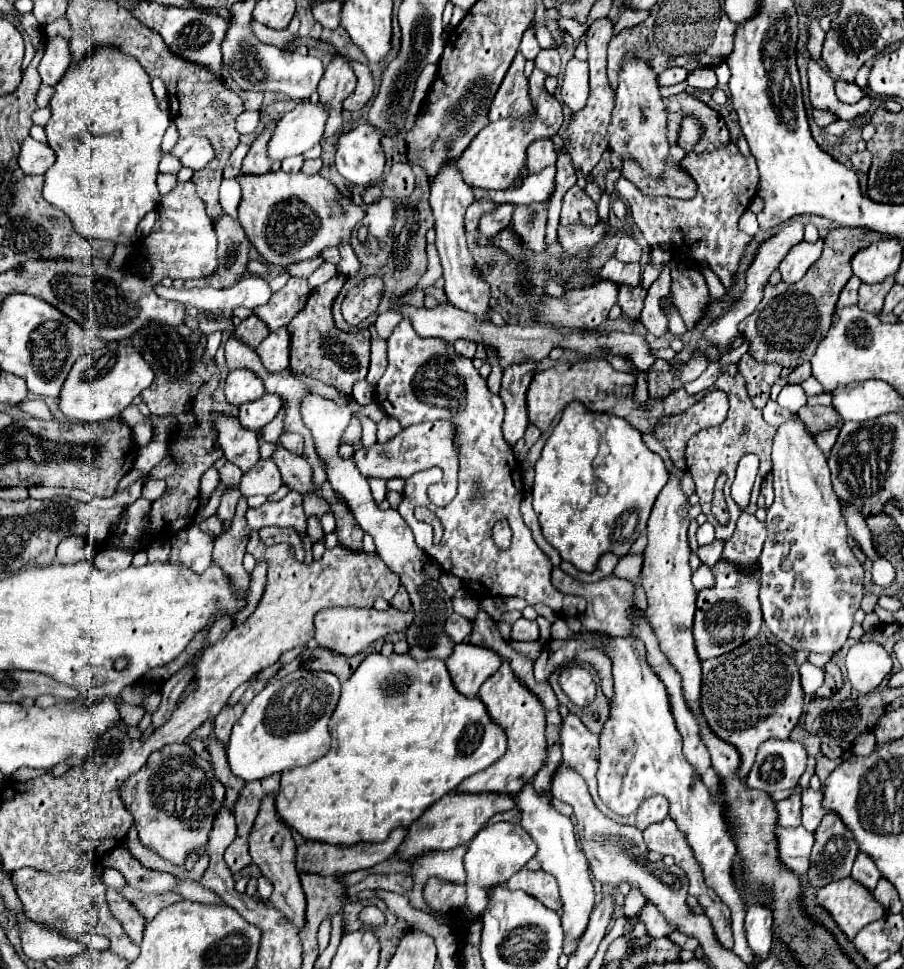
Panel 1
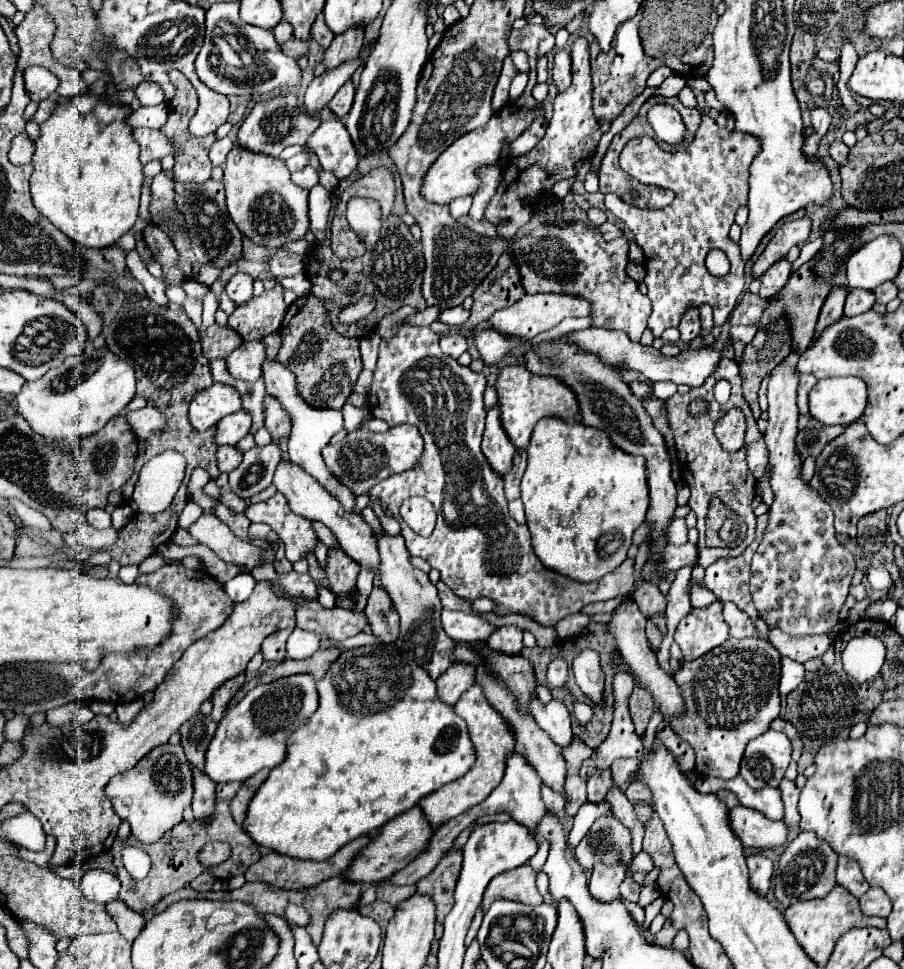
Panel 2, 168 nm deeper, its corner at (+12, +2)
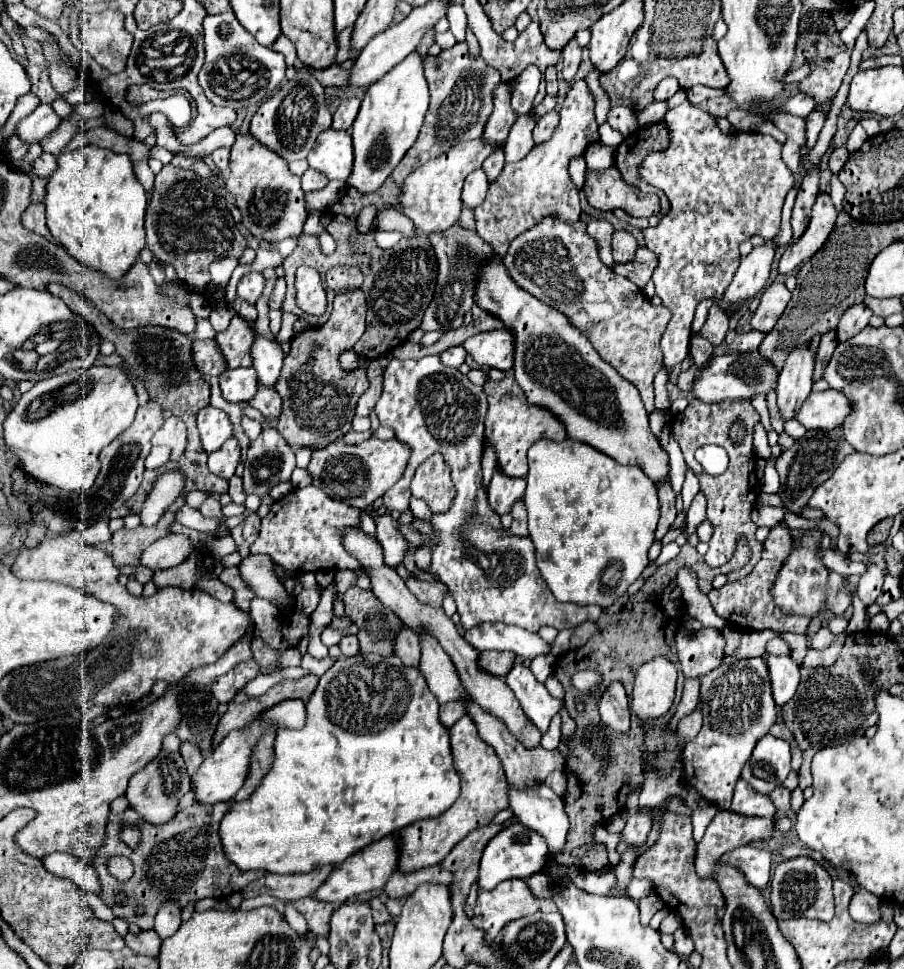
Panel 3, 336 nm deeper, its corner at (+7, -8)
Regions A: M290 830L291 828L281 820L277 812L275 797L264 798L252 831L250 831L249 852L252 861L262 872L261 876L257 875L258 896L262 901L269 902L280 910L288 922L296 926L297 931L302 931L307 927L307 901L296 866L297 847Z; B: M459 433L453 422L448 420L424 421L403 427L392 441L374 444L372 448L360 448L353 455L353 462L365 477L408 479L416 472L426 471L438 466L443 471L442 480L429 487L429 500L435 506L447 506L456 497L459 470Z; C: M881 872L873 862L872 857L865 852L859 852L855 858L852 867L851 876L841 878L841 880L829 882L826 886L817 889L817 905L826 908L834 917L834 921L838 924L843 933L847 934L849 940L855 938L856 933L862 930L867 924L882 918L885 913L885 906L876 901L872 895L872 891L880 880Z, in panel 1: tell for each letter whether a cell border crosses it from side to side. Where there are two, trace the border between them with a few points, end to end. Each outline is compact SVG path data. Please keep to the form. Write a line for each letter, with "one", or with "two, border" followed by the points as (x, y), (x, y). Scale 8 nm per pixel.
A: two, border (262, 875), (273, 886), (268, 901)
B: one
C: two, border (850, 877), (862, 883), (871, 891)

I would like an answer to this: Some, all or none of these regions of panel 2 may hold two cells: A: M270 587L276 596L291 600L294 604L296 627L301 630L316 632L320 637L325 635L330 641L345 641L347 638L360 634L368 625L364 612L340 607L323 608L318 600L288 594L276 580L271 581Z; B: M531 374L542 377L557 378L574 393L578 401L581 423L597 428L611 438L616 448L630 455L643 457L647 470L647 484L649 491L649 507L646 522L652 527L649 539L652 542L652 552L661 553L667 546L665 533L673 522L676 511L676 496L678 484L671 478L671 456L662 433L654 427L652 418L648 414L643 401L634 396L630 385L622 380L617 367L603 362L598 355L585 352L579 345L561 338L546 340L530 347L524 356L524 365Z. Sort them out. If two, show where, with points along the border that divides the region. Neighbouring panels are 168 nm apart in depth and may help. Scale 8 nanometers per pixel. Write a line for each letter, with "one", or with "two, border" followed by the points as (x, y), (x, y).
A: one
B: one

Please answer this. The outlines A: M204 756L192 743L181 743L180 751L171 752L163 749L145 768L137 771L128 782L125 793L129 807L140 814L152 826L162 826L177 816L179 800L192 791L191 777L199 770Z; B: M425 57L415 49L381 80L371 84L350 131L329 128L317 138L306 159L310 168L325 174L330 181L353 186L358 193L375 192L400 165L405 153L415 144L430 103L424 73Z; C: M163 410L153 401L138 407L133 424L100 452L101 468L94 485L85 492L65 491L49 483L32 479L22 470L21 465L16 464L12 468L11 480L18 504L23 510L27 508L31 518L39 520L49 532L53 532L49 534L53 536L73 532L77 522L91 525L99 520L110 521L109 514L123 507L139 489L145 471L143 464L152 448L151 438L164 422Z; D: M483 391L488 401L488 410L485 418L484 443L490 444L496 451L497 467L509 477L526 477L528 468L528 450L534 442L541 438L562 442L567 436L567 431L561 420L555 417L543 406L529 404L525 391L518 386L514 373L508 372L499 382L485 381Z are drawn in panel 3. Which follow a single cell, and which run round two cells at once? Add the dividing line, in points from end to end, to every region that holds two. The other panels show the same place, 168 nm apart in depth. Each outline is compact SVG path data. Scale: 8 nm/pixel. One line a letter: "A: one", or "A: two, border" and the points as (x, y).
A: two, border (180, 751), (179, 753), (184, 761), (186, 772), (190, 777)
B: two, border (349, 132), (353, 160), (352, 169), (347, 179), (348, 182)
C: one
D: one

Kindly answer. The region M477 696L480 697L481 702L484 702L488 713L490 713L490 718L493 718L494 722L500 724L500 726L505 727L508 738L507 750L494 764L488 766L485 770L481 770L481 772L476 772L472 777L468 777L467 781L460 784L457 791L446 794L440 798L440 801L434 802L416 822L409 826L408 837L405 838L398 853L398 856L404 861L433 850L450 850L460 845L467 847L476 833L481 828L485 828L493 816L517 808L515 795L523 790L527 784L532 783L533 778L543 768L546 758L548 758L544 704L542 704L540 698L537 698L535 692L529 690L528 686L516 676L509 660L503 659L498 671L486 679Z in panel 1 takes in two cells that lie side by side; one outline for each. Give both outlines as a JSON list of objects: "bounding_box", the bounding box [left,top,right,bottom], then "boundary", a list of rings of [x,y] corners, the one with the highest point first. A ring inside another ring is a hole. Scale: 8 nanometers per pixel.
[{"bounding_box":[457,659,548,794],"boundary":[[[503,659],[498,671],[486,679],[478,691],[480,701],[484,702],[490,718],[505,727],[508,738],[507,750],[499,760],[481,772],[476,772],[460,784],[457,791],[469,793],[509,793],[518,794],[527,784],[531,784],[538,771],[548,758],[546,738],[546,714],[544,704],[535,692],[529,690],[516,676],[509,660]]]},{"bounding_box":[398,791,517,861],"boundary":[[[453,791],[434,802],[416,822],[409,826],[408,837],[399,848],[398,856],[404,861],[433,850],[450,850],[456,846],[467,847],[481,828],[485,828],[498,813],[517,808],[515,795],[509,793],[469,793]]]}]

